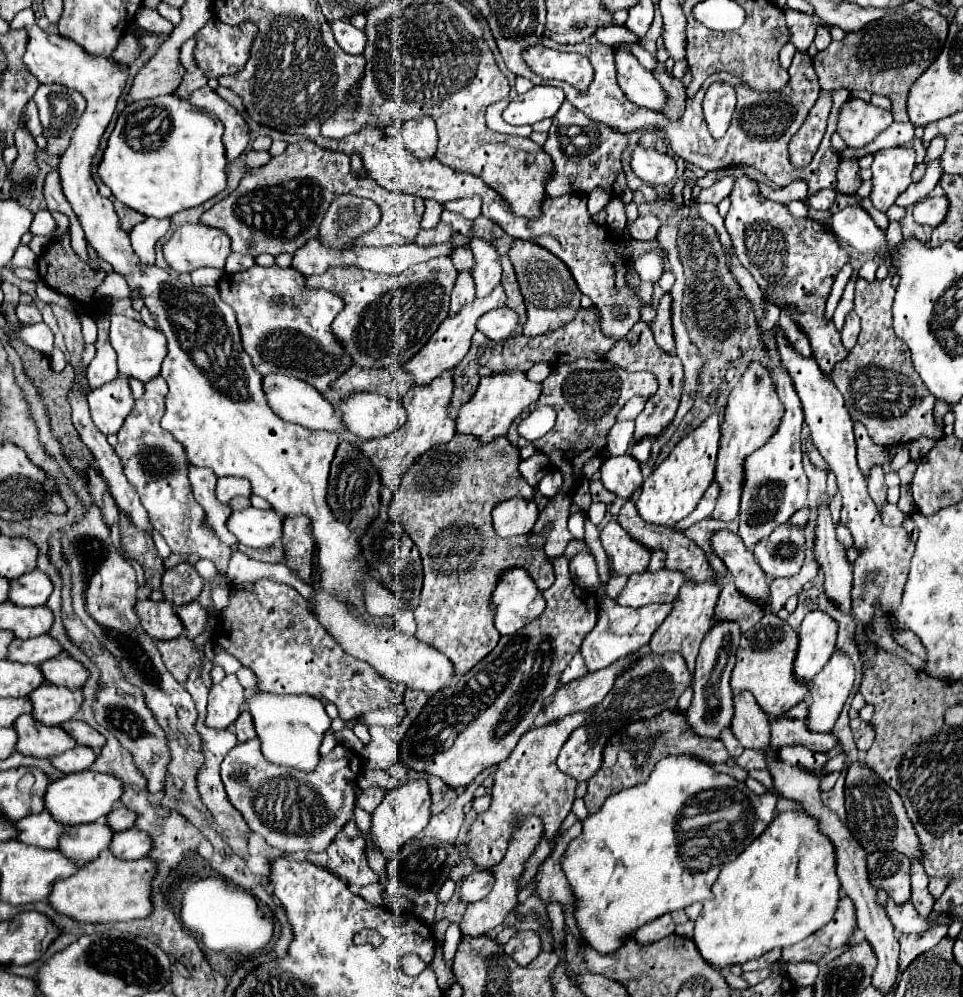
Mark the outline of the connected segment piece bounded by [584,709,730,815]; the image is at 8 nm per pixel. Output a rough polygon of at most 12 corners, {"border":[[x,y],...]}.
{"border":[[662,711],[608,739],[584,795],[594,815],[612,793],[646,781],[682,753],[730,759],[720,739]]}

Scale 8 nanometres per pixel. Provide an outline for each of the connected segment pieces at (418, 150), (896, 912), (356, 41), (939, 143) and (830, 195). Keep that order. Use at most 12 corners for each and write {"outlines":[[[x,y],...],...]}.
{"outlines":[[[408,119],[402,141],[418,159],[436,153],[436,123]],[[890,897],[886,913],[898,933],[920,933],[928,921],[908,901]],[[348,19],[332,21],[338,45],[350,55],[362,55],[364,31]],[[936,135],[926,153],[926,161],[940,157],[944,151],[944,137]],[[822,189],[808,199],[814,209],[830,209],[838,193]]]}

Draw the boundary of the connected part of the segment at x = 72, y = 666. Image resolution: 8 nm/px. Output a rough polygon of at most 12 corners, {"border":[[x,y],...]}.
{"border":[[68,653],[42,663],[54,685],[82,689],[90,671]]}

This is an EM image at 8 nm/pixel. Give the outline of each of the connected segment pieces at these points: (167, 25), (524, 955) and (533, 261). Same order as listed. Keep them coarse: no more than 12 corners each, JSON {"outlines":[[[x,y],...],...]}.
{"outlines":[[[156,9],[136,11],[134,21],[152,33],[172,33],[174,25]],[[533,931],[519,932],[504,951],[520,965],[534,961],[541,949]],[[520,239],[508,251],[528,309],[524,335],[580,311],[570,269]]]}

